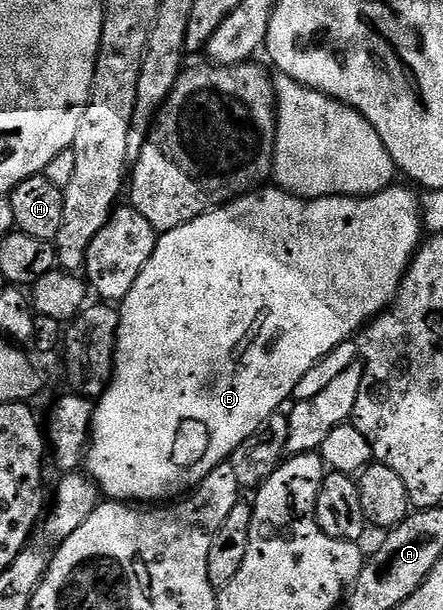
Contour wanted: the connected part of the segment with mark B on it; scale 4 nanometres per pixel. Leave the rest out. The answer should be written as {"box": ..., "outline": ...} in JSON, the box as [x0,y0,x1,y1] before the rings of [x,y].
{"box":[84,187,424,503],"outline":[[[263,187],[254,190],[252,193],[247,193],[245,197],[237,197],[234,201],[228,202],[227,205],[222,205],[219,209],[213,209],[211,213],[200,215],[172,231],[161,234],[156,247],[152,251],[152,259],[148,259],[148,263],[144,263],[144,271],[140,271],[140,275],[136,275],[136,283],[132,283],[132,291],[128,291],[126,298],[120,302],[118,338],[116,339],[116,351],[114,352],[114,377],[111,379],[105,393],[97,398],[94,406],[94,427],[90,434],[90,444],[84,458],[84,469],[92,478],[94,484],[98,486],[101,496],[111,501],[123,503],[166,503],[171,499],[181,498],[191,487],[197,487],[217,465],[229,462],[230,456],[236,451],[236,447],[240,447],[240,443],[244,443],[244,439],[248,439],[254,434],[256,427],[260,427],[260,423],[264,423],[264,419],[268,419],[273,413],[279,412],[286,400],[289,402],[293,398],[296,383],[300,383],[300,379],[304,379],[304,374],[320,359],[324,359],[324,355],[328,355],[328,351],[340,347],[340,343],[351,340],[359,330],[369,325],[379,313],[386,312],[390,307],[390,302],[398,296],[398,289],[402,286],[402,276],[406,274],[410,261],[417,253],[418,246],[424,240],[422,206],[416,193],[414,197],[413,191],[415,192],[415,190],[410,189],[391,187],[381,189],[379,193],[373,193],[370,197],[312,197],[307,199],[305,197],[293,197],[286,190],[277,187]]]}

